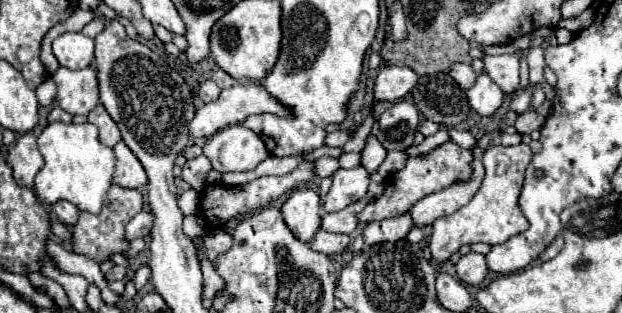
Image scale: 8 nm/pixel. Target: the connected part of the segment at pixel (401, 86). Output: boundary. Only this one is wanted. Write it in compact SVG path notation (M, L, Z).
M387 64L377 74L377 80L373 86L373 98L375 102L397 102L415 84L417 84L417 74L411 68Z

